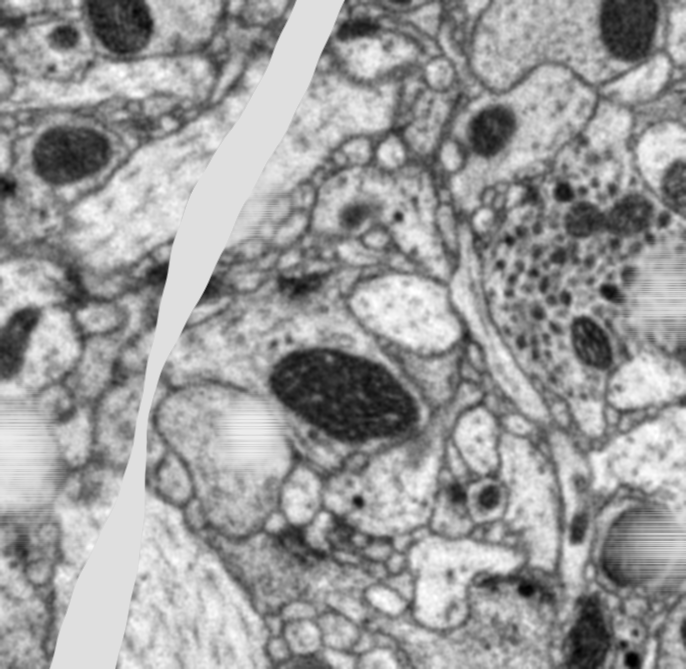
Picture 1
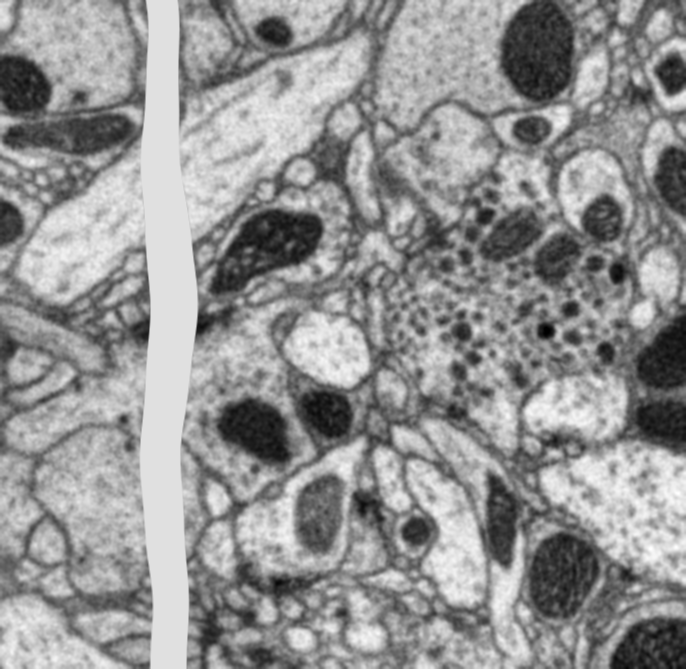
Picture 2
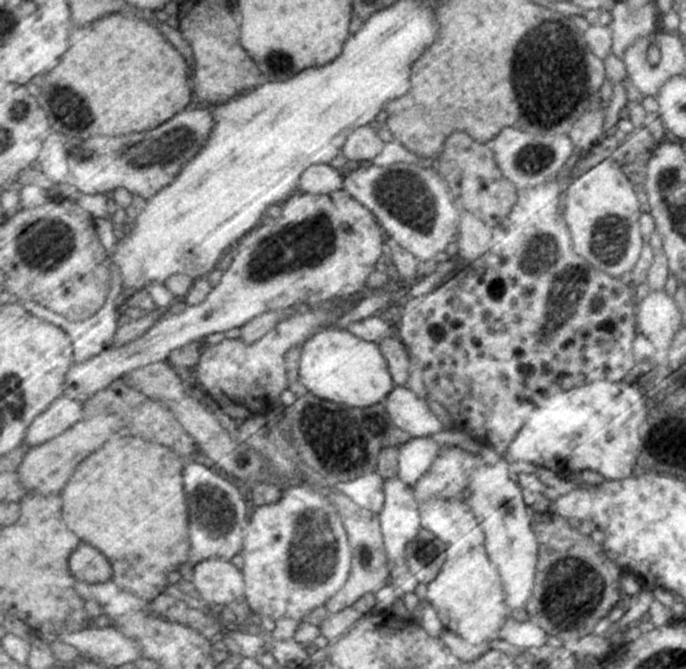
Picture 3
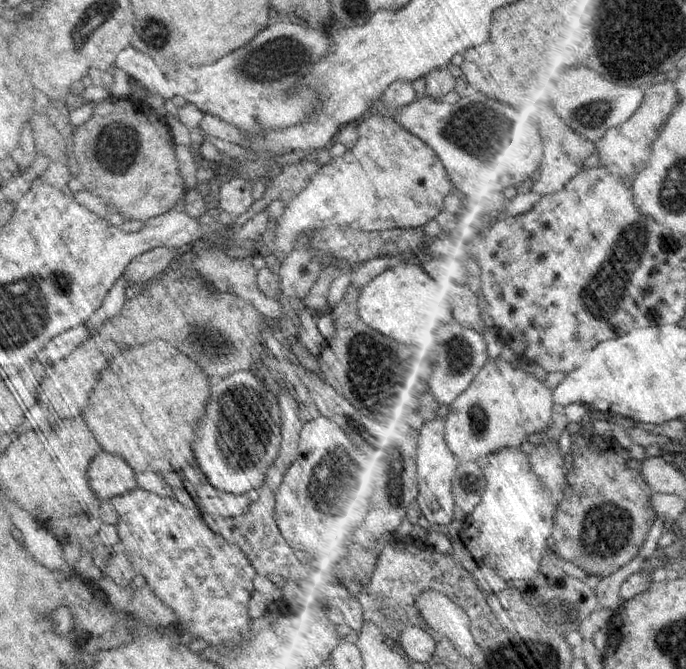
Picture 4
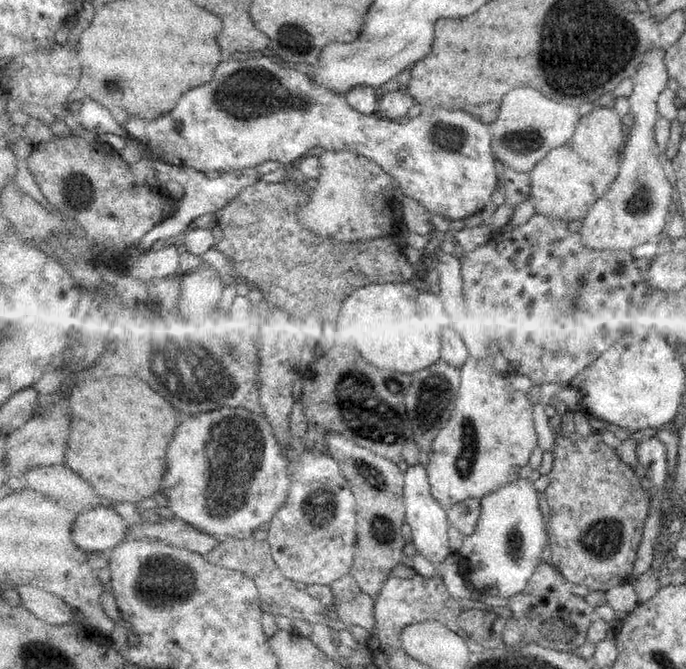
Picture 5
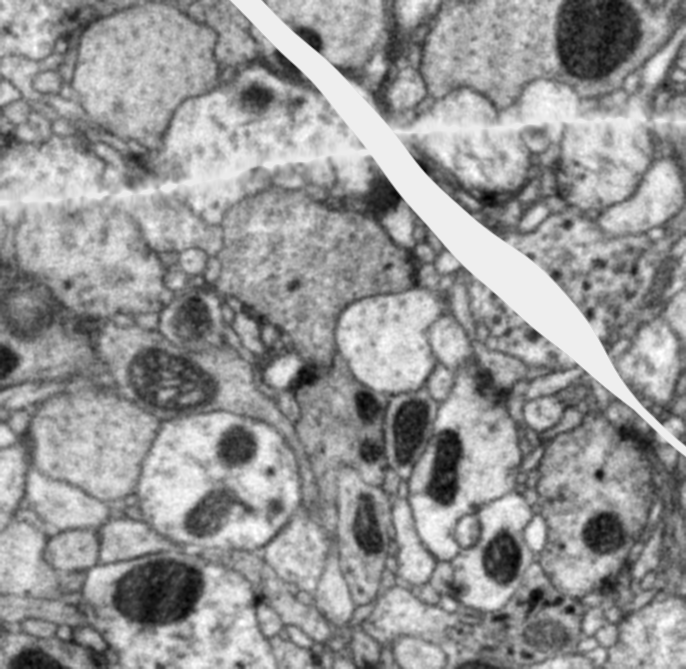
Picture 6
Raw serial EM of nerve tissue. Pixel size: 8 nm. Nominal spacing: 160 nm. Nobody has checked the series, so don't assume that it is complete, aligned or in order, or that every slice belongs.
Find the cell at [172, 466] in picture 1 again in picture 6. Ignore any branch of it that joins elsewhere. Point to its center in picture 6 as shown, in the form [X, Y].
[74, 552]

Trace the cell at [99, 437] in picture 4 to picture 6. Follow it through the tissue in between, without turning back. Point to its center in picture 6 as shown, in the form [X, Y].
[96, 440]

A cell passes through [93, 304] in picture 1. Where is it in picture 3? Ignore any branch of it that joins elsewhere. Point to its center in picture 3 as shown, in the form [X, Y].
[324, 249]

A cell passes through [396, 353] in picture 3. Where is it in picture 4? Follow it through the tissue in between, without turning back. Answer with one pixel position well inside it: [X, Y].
[466, 311]

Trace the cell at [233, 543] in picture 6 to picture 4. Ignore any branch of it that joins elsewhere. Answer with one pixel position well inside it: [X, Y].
[239, 443]

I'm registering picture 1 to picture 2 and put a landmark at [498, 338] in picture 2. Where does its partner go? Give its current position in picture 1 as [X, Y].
[581, 305]

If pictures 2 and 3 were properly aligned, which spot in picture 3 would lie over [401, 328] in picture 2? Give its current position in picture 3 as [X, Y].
[415, 346]

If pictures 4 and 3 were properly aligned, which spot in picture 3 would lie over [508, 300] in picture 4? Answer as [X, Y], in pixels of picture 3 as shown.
[454, 368]

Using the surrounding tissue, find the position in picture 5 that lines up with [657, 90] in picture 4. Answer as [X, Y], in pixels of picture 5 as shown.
[602, 103]

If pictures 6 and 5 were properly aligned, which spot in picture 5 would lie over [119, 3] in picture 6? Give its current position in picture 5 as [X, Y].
[126, 1]

